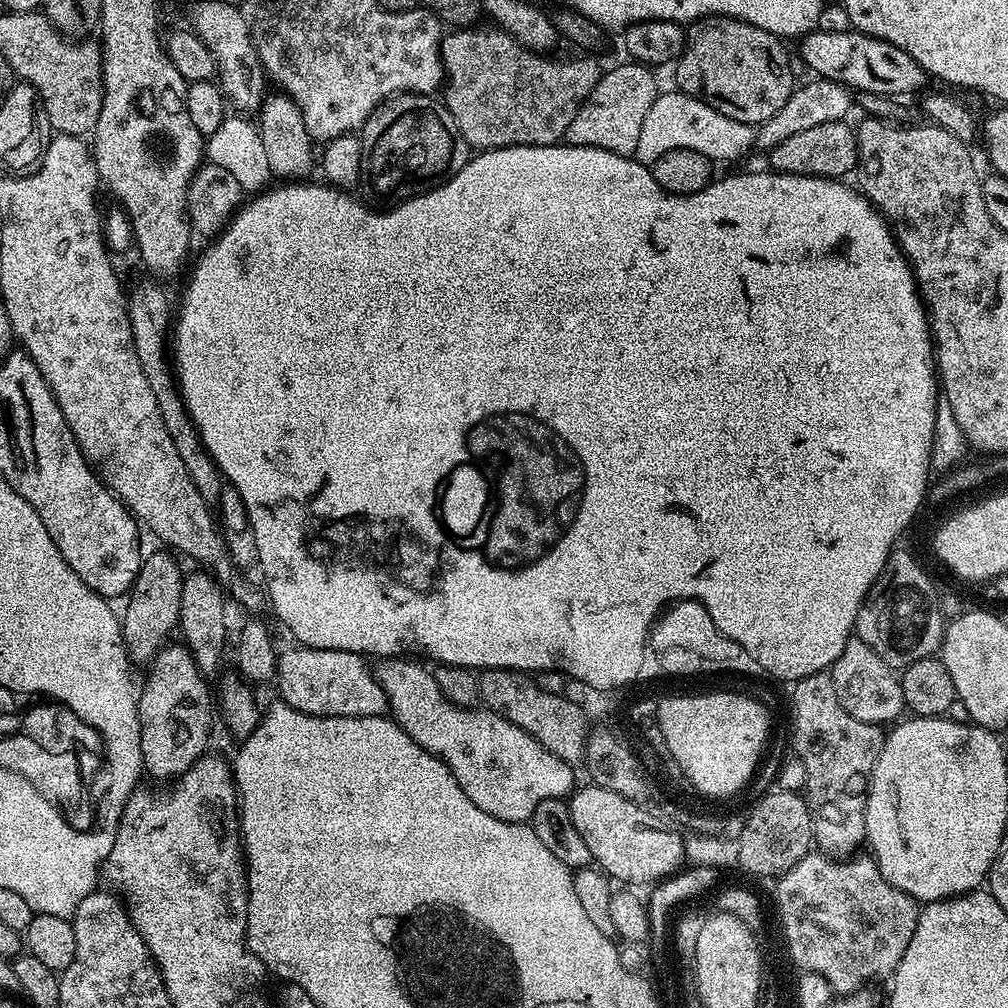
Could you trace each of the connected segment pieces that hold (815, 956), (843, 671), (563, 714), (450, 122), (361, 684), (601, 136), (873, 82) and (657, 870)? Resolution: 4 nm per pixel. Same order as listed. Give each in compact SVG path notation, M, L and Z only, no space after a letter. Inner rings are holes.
M819 850L809 851L790 870L781 874L774 884L776 908L780 911L784 940L788 943L793 962L804 972L822 974L836 994L858 992L871 985L868 984L871 980L891 977L902 954L906 954L906 946L910 946L910 938L914 938L922 911L917 901L882 878L871 855L860 855L833 858Z
M859 638L848 640L846 650L842 650L832 663L830 675L842 706L854 714L854 718L877 726L884 726L887 720L896 722L901 719L905 706L897 669L891 668L873 648L866 646L866 642Z
M492 668L481 671L478 676L481 703L489 710L513 722L535 738L558 758L573 766L585 759L586 739L590 733L588 715L563 696L548 692L536 684L527 673L511 668Z
M401 92L398 96L392 96L389 100L384 100L375 108L370 114L370 118L364 123L364 127L359 129L358 135L362 142L362 170L360 171L360 178L362 181L362 188L365 188L370 195L376 200L381 200L381 205L395 206L401 204L404 200L409 200L412 196L420 196L424 192L429 192L430 189L444 184L454 174L458 174L458 170L465 168L470 159L470 149L466 138L462 138L462 130L458 126L458 122L450 114L448 107L439 99L433 98L428 94L421 94L419 92Z
M292 646L292 649L284 652L281 651L277 657L276 672L274 677L274 684L278 686L278 692L281 696L281 701L288 704L292 709L298 710L300 713L308 713L311 716L320 717L372 717L383 715L388 708L388 696L380 686L377 675L372 671L370 672L367 664L367 659L361 656L360 653L352 651L334 651L334 650L322 650L321 648L306 648L303 646Z
M623 62L601 75L580 109L576 112L574 122L568 127L567 143L576 148L586 146L598 150L610 150L619 156L635 157L638 138L642 131L642 122L654 106L658 95L656 76L651 67L635 62Z
M813 30L799 41L800 56L810 71L821 80L832 80L857 93L878 94L889 98L901 98L907 92L919 93L930 80L927 72L906 50L898 50L885 40L868 36L865 32L850 31L842 34L826 34Z
M577 787L571 793L567 801L570 818L574 818L574 826L586 841L593 861L613 881L625 880L628 886L651 885L681 871L685 863L684 840L675 827L665 823L657 813L648 811L644 804L620 797L613 790L589 787Z

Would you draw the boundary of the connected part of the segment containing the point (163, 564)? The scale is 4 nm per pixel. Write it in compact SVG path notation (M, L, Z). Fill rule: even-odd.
M154 552L149 557L147 555L141 563L132 590L126 596L128 609L122 612L124 647L133 665L151 665L161 648L169 643L168 635L177 631L184 579L183 570L181 572L177 562L166 552Z

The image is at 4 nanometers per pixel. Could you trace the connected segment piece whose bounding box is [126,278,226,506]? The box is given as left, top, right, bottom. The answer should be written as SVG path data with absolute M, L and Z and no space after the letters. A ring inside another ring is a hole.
M156 278L140 280L126 292L128 317L134 350L138 354L138 362L142 366L142 374L146 374L146 382L150 382L150 390L154 390L154 398L158 402L158 410L162 414L162 422L170 440L174 442L174 450L178 450L178 458L182 458L182 466L186 466L186 474L198 486L198 494L209 506L220 503L220 496L226 487L226 481L220 475L220 468L214 458L206 450L202 438L198 434L196 424L188 413L184 398L180 395L178 376L170 359L170 312L168 316L168 296Z

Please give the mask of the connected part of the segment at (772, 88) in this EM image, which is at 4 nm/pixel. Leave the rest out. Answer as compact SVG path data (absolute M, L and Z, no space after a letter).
M707 16L701 20L696 20L686 32L687 44L683 54L674 65L676 71L676 84L675 87L679 91L684 92L688 96L698 96L700 99L705 100L711 108L718 110L718 114L726 114L726 118L735 118L738 122L746 122L753 126L759 126L767 122L768 119L774 117L778 110L782 110L787 104L794 89L792 83L792 64L788 61L788 52L784 49L785 41L781 37L770 34L766 30L758 30L758 26L754 26L750 22L742 22L738 18L730 18L729 16Z

